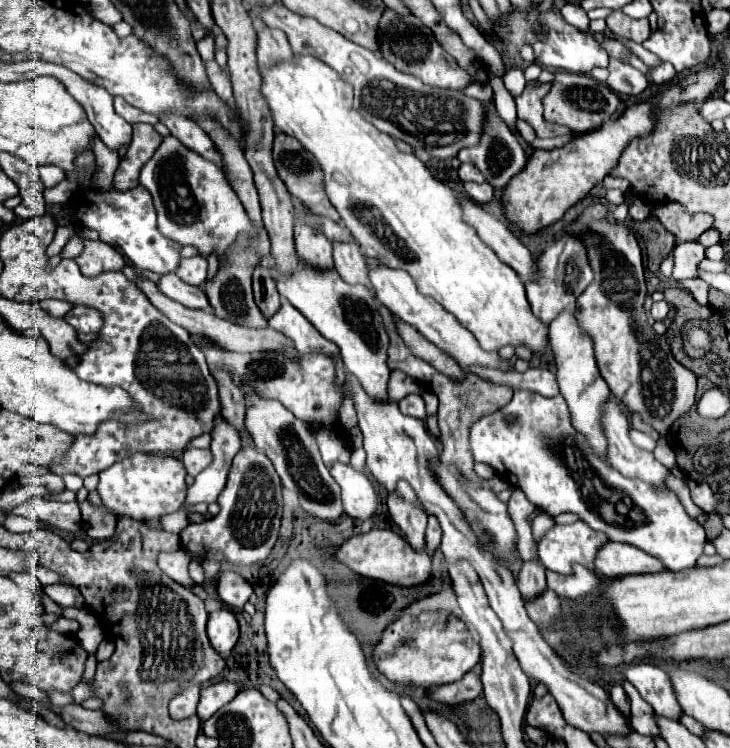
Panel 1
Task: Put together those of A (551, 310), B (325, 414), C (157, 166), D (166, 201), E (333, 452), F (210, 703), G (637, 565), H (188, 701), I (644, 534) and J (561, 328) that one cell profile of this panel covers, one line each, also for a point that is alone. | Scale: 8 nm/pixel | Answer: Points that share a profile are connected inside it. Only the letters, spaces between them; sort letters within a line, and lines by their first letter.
A
B E
C D
F
G
H
I
J

